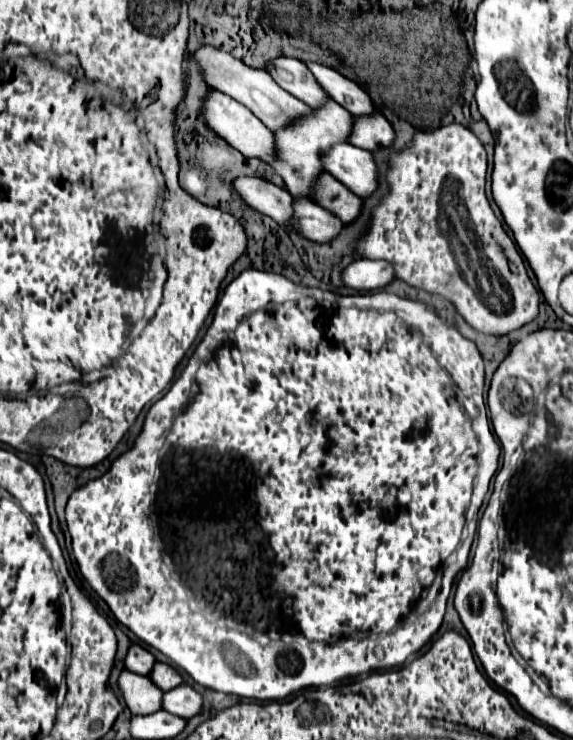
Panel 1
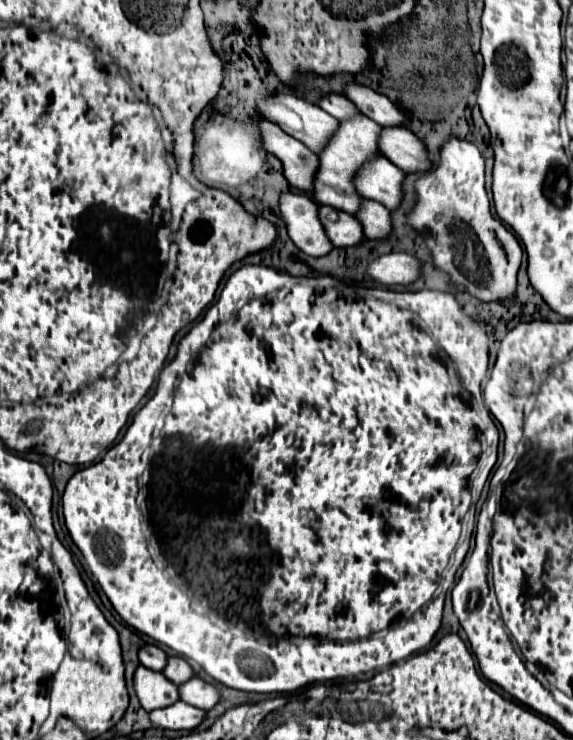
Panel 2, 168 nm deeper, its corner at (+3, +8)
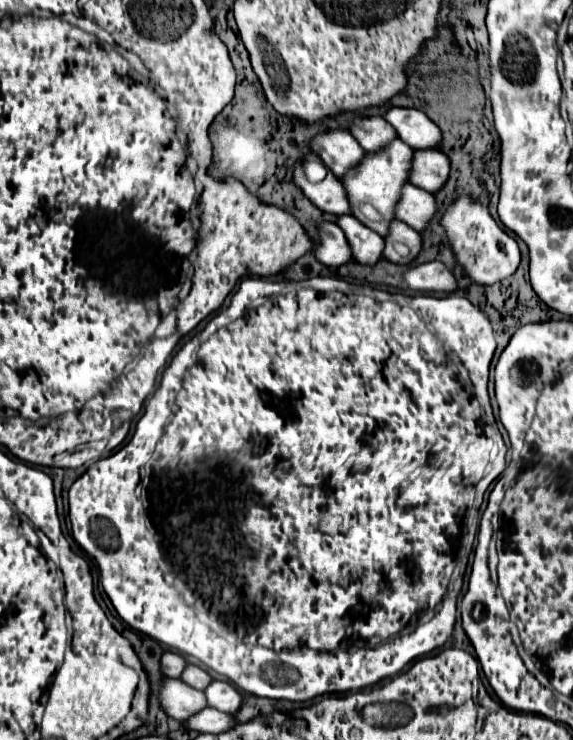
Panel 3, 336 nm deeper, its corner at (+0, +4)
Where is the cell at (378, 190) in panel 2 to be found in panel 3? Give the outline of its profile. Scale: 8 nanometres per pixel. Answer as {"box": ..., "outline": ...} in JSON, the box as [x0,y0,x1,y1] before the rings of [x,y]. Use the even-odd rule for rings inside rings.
{"box":[395,183,435,231],"outline":[[[405,183],[401,189],[401,199],[395,205],[395,217],[409,227],[421,231],[427,227],[435,213],[435,199],[429,191]]]}

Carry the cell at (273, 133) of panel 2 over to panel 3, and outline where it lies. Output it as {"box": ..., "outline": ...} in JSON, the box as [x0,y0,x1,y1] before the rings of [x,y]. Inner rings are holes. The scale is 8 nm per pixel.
{"box":[293,161,347,215],"outline":[[[297,161],[293,171],[293,181],[321,211],[331,215],[347,213],[347,197],[343,197],[343,185],[339,185],[339,179],[331,171],[327,171],[327,177],[323,181],[311,183],[305,179],[303,169]]]}

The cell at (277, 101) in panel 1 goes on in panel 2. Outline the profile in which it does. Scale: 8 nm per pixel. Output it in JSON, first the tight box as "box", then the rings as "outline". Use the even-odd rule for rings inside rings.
{"box":[258,93,338,153],"outline":[[[292,93],[268,97],[258,103],[258,109],[268,121],[282,127],[282,131],[302,141],[314,153],[320,153],[320,149],[324,149],[328,135],[332,137],[338,125],[338,121],[318,105],[312,105]]]}

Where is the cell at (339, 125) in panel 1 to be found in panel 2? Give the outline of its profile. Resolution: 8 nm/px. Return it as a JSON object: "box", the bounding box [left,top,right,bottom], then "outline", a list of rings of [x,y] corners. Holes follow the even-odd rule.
{"box":[312,115,382,215],"outline":[[[356,115],[354,119],[340,123],[338,131],[334,133],[326,149],[320,153],[320,169],[316,173],[314,191],[312,191],[312,197],[320,205],[330,205],[334,209],[356,215],[356,209],[360,209],[360,201],[362,201],[360,193],[354,187],[356,169],[360,169],[360,165],[364,165],[368,157],[380,155],[380,149],[376,149],[376,137],[380,137],[380,129],[382,127],[376,125],[372,119],[368,119],[366,115]]]}

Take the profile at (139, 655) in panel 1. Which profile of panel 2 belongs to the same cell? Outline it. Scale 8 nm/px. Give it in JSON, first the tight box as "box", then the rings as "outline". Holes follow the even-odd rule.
{"box":[140,645,168,671],"outline":[[[146,645],[140,649],[140,663],[152,671],[162,671],[166,661],[168,661],[168,655],[156,645]]]}

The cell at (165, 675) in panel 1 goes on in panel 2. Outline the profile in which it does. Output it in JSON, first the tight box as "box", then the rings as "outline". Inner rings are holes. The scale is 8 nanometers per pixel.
{"box":[164,657,194,685],"outline":[[[170,657],[168,665],[164,669],[164,675],[170,681],[174,681],[176,685],[182,685],[184,681],[188,681],[188,679],[194,677],[194,671],[192,671],[192,667],[190,667],[190,663],[186,659],[182,659],[182,657]]]}

